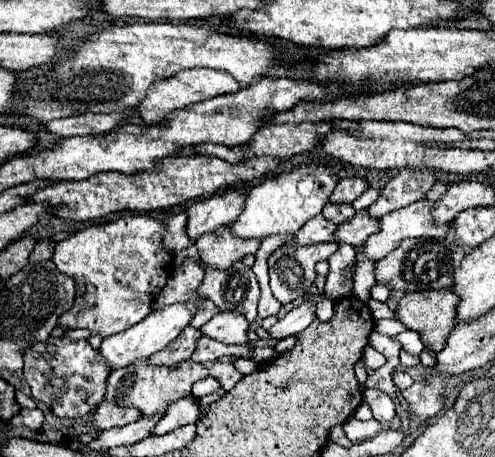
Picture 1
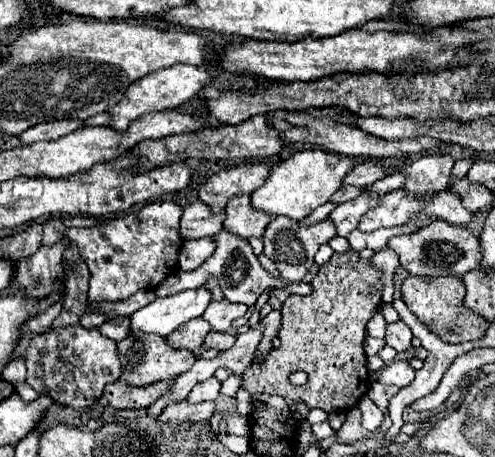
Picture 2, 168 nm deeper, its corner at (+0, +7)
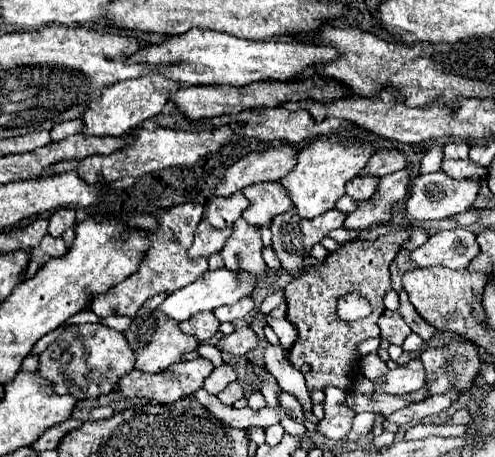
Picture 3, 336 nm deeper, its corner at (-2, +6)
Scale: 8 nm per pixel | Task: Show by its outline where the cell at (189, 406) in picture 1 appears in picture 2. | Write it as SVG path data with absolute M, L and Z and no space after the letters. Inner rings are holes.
M209 378L209 380L197 384L197 386L189 392L187 402L189 402L189 404L199 404L199 402L205 402L205 400L217 400L219 390L221 390L221 382L219 382L217 378Z

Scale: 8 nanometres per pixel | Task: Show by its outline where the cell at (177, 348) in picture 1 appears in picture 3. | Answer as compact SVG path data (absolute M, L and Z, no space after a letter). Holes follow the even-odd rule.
M201 311L181 323L181 331L197 337L197 341L209 341L219 331L219 321L213 311Z

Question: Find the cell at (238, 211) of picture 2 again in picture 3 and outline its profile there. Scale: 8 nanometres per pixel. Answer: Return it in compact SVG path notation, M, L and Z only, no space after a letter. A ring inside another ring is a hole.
M281 183L249 185L247 189L243 189L243 195L247 195L247 199L251 201L251 205L243 211L243 219L257 227L269 225L275 215L285 213L293 207Z

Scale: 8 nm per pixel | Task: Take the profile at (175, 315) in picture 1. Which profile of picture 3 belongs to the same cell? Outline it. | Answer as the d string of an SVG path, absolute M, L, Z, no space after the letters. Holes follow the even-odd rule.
M215 269L215 271L205 271L201 277L197 277L193 283L189 283L187 287L171 293L165 303L159 307L165 315L173 317L175 321L187 321L187 317L199 313L199 311L213 311L221 305L231 305L241 301L243 297L249 297L255 289L255 277L251 277L249 273L235 273L229 269Z

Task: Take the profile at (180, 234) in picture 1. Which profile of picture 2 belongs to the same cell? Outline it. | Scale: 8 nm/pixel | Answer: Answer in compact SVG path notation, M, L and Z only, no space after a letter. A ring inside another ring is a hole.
M201 202L189 204L183 210L181 224L179 224L181 238L183 240L197 240L197 238L215 236L217 232L221 232L221 224L225 220L223 214L225 212L213 216L213 212L209 212L209 208L205 208L205 204L201 204Z

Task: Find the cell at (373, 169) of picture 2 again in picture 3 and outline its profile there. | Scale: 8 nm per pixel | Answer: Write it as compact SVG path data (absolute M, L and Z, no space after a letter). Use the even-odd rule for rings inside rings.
M379 149L367 163L367 167L361 171L361 175L375 175L383 177L389 173L395 173L399 169L407 167L407 157L397 149Z

